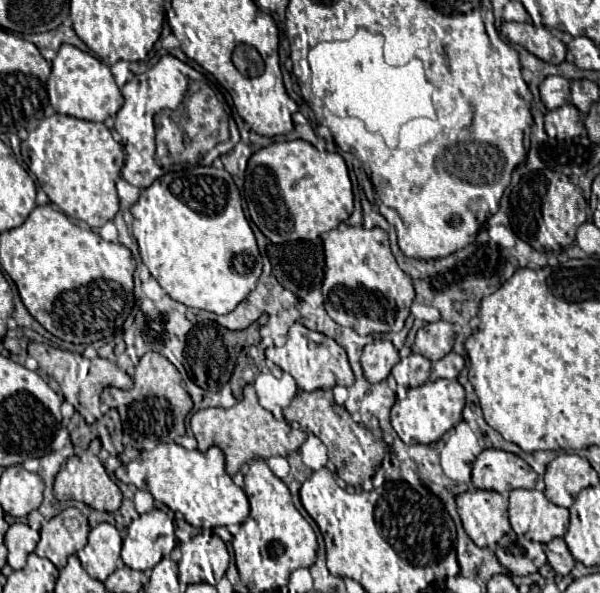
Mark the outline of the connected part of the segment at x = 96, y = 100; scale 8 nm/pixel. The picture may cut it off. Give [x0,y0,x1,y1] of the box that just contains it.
[46,44,124,122]

